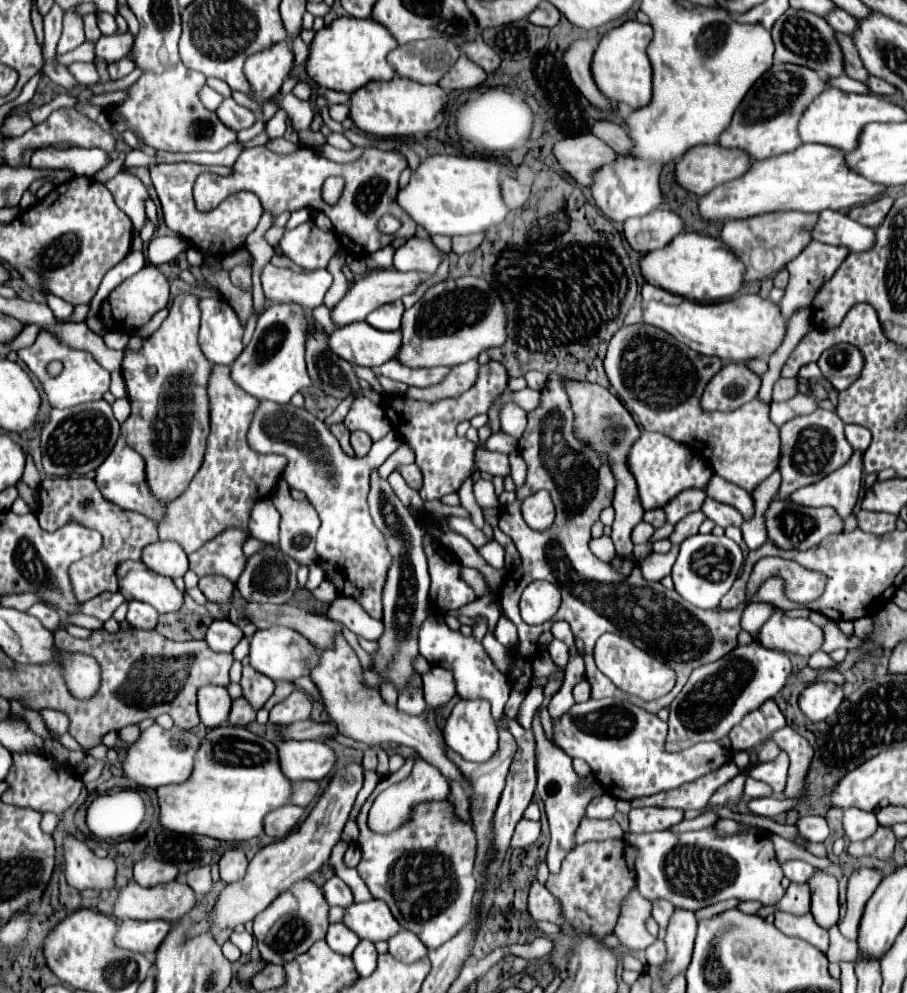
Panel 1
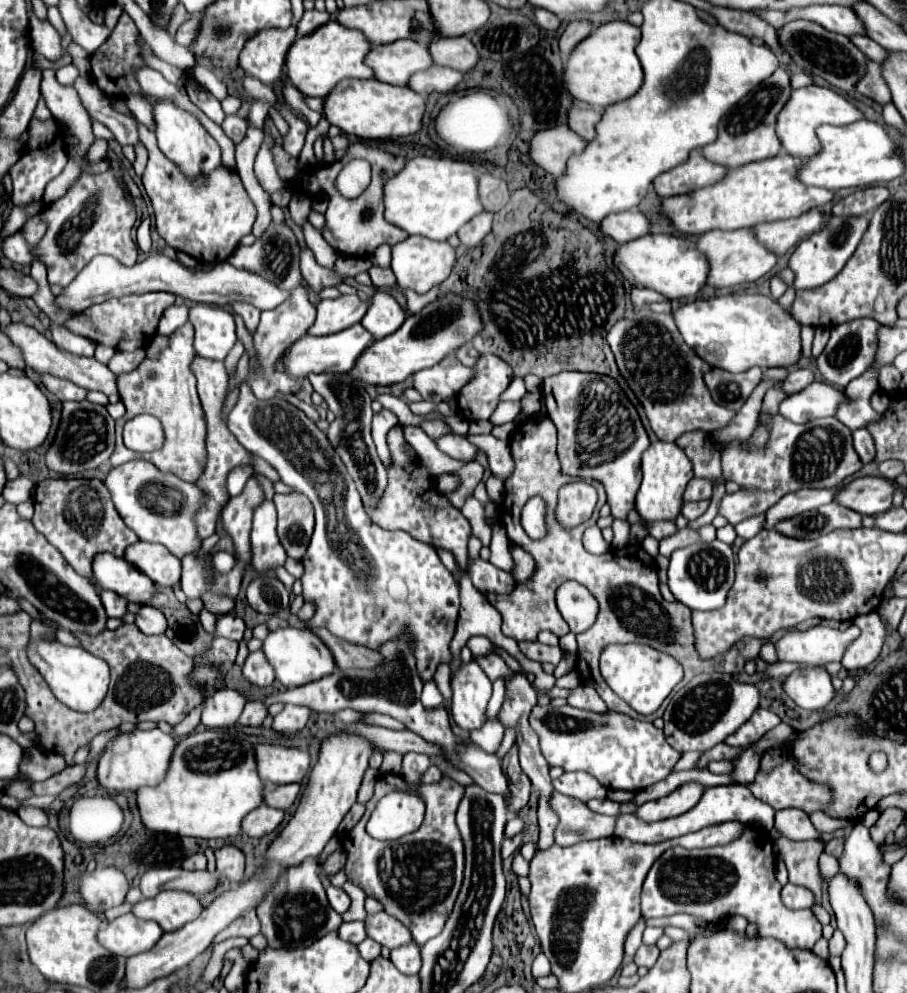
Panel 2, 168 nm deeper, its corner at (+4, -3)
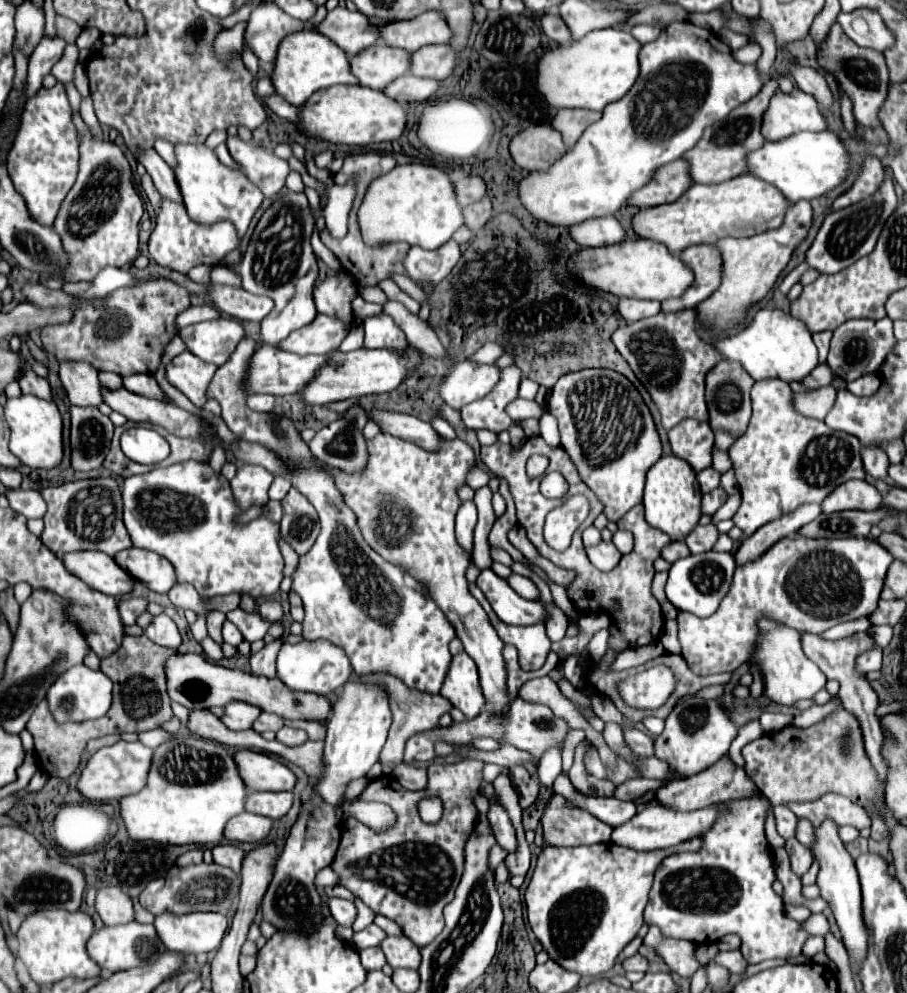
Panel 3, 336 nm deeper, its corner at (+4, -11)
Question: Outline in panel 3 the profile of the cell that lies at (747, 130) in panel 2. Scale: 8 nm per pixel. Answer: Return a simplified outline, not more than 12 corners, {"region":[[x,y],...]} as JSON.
{"region":[[777,90],[711,124],[683,160],[693,182],[717,184],[745,172],[761,148],[763,112]]}

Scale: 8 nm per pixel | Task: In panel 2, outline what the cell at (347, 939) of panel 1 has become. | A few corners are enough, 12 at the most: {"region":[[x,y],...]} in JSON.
{"region":[[343,922],[337,934],[359,944],[367,938],[363,922]]}

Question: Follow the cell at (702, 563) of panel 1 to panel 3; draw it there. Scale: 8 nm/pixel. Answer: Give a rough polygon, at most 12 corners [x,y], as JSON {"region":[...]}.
{"region":[[727,552],[681,558],[665,594],[677,610],[711,616],[727,594]]}

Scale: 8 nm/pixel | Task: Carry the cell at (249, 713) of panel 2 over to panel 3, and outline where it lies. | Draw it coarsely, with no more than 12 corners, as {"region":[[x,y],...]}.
{"region":[[263,712],[253,724],[255,732],[283,728],[283,718]]}

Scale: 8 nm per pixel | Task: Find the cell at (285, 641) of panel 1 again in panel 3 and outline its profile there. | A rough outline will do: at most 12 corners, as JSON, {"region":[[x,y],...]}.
{"region":[[327,640],[285,642],[277,676],[291,688],[337,692],[353,674]]}

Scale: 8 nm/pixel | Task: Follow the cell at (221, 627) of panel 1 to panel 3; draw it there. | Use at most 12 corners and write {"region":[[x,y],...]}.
{"region":[[229,620],[223,624],[223,640],[231,646],[243,642],[239,628]]}

